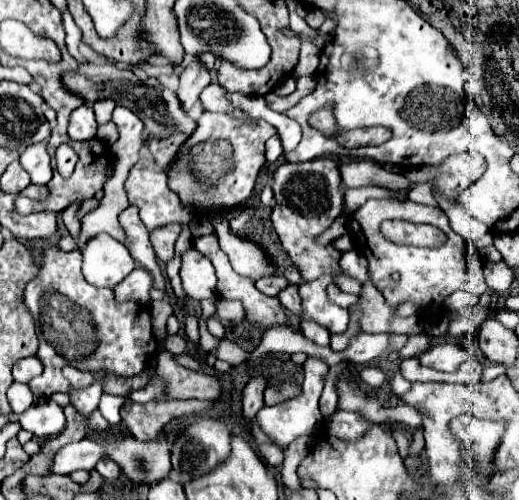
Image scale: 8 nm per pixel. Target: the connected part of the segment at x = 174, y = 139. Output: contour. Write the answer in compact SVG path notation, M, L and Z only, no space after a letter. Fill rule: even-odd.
M84 63L72 75L64 75L64 83L66 83L66 87L70 87L70 91L76 91L76 95L80 95L86 103L114 97L114 101L118 105L132 109L132 113L136 113L142 119L142 123L148 131L144 137L144 143L148 143L148 149L162 171L170 169L170 165L176 161L178 151L182 149L186 139L196 129L196 121L192 117L188 117L188 113L182 109L180 99L174 91L162 87L152 77L146 77L146 79L136 77L136 73L132 69L128 69L120 63L108 63L108 65Z

